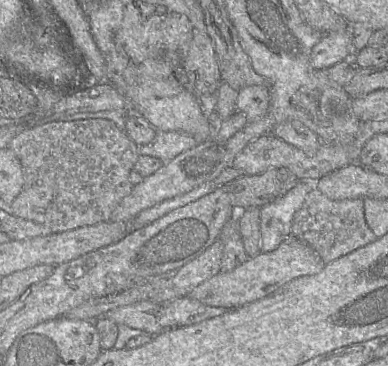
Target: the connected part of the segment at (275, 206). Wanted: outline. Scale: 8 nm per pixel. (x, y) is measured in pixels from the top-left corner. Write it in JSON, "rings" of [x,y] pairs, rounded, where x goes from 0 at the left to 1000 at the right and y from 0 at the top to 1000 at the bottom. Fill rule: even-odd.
{"rings":[[[773,492],[735,533],[670,568],[670,691],[709,683],[750,639],[758,585],[804,511],[804,500]]]}

